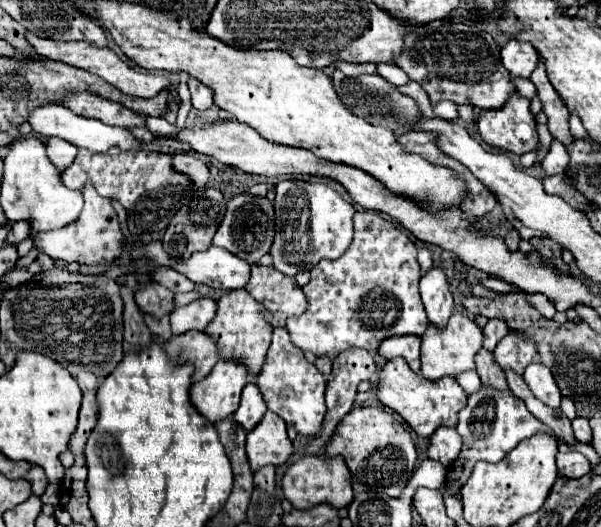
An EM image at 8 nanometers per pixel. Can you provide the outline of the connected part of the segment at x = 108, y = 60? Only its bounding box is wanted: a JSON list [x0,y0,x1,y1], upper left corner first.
[27,31,171,99]

